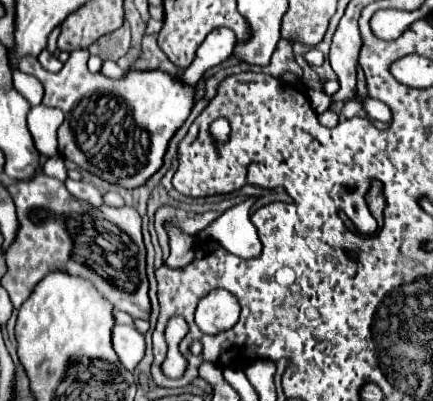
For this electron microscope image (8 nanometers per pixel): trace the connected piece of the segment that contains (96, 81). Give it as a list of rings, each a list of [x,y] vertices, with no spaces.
[[[73,51],[61,73],[49,73],[41,67],[37,57],[17,57],[17,67],[23,73],[35,75],[43,87],[43,105],[57,107],[65,113],[65,121],[59,127],[59,153],[71,159],[81,169],[127,189],[141,187],[161,165],[167,151],[167,143],[173,133],[185,123],[195,105],[195,85],[187,85],[181,77],[173,77],[165,71],[135,71],[129,69],[121,79],[105,77],[103,73],[91,73],[87,69],[87,51]]]

